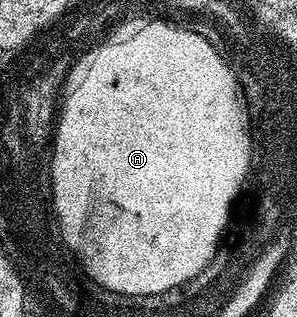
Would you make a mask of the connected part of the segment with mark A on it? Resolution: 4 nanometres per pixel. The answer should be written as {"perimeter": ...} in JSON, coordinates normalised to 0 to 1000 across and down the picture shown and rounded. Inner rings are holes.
{"perimeter":[[[515,82],[492,88],[475,107],[455,110],[431,136],[411,145],[354,148],[340,161],[323,161],[310,174],[276,186],[249,237],[236,249],[236,300],[226,312],[222,363],[209,385],[205,438],[195,438],[192,498],[182,514],[185,615],[192,618],[195,666],[209,691],[209,713],[219,719],[222,748],[212,763],[232,782],[249,817],[269,833],[273,852],[333,909],[380,918],[397,931],[505,931],[552,924],[636,877],[657,874],[700,836],[707,792],[721,792],[721,754],[734,754],[734,716],[747,716],[747,691],[761,691],[761,640],[774,640],[774,615],[801,603],[801,577],[815,577],[815,539],[828,539],[828,375],[815,375],[815,338],[801,338],[801,300],[788,300],[788,249],[774,249],[774,224],[734,199],[734,174],[707,161],[684,120],[636,110],[613,98],[576,95],[566,85]]]}

